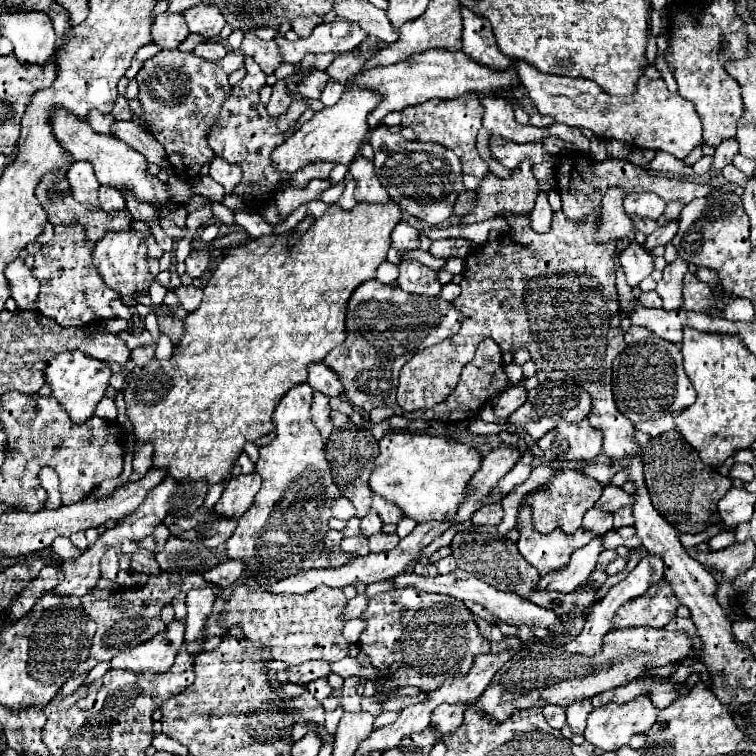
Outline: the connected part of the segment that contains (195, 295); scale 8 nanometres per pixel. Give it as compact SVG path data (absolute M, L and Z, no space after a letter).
M180 286L174 292L180 298L182 308L186 308L188 312L194 312L200 306L200 302L202 302L202 288L196 288L196 286Z

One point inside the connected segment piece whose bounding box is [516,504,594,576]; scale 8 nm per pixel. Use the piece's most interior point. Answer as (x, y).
(547, 553)

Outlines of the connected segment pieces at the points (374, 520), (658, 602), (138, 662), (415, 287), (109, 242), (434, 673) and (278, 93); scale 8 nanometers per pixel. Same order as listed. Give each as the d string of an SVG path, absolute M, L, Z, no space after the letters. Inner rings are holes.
M370 510L364 518L362 518L362 532L366 534L366 536L372 536L372 534L378 534L382 530L382 520L380 520L380 516L374 512L374 510Z
M660 580L650 586L650 590L624 606L614 614L612 628L632 628L632 626L650 626L664 628L676 618L676 608L680 606L678 598L670 590L670 584Z
M174 618L164 632L156 634L148 642L142 642L132 650L116 654L112 658L112 668L152 674L162 674L170 670L180 646L184 644L184 628L186 624Z
M404 260L400 264L398 286L406 292L424 294L424 296L438 296L440 288L442 288L438 274L432 268L424 266L416 260Z
M110 232L106 234L94 250L94 266L98 268L98 272L102 274L102 280L120 292L120 298L126 302L126 306L130 306L130 310L134 312L132 304L136 302L134 292L146 292L146 288L152 284L152 276L148 272L148 262L146 262L146 244L144 244L144 236L132 232Z
M396 588L370 598L362 614L368 626L358 646L370 658L378 676L398 680L398 686L416 686L420 692L430 692L442 686L446 678L466 674L476 654L490 652L490 642L480 636L466 606L454 598L452 604L442 602L446 602L444 594L426 594L416 588ZM392 664L396 670L388 674Z
M278 80L276 86L274 86L274 92L272 92L272 98L270 98L270 102L266 104L268 114L278 118L278 116L282 116L282 114L290 108L290 104L292 104L292 98L290 98L288 92L286 92L286 82L284 82L284 80Z

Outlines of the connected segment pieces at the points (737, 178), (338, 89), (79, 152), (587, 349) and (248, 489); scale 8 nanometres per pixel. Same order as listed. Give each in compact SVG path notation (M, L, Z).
M728 164L724 170L722 170L722 176L728 180L728 182L732 182L732 184L738 184L738 182L742 182L746 176L744 176L744 172L740 172L736 166L732 166L732 164Z
M330 80L330 82L326 84L326 88L322 90L320 100L322 100L322 104L324 104L324 106L332 106L332 104L336 104L336 102L340 100L342 92L344 92L344 86L342 86L342 84L338 84L336 80Z
M58 108L54 110L54 114L50 116L50 126L54 132L54 138L58 138L58 144L72 156L72 160L86 160L94 166L96 178L100 184L108 184L114 188L126 188L130 190L138 200L146 200L146 202L162 202L166 204L170 200L168 196L168 188L166 184L162 184L156 176L152 176L146 166L148 162L144 160L142 154L138 154L136 150L132 150L126 142L112 138L112 136L104 136L104 134L96 134L84 120L76 118L72 112Z
M560 212L552 214L552 230L548 234L538 234L530 228L530 216L516 216L516 214L502 214L508 222L510 232L502 234L494 242L486 242L476 246L468 252L464 260L464 272L460 280L462 294L454 300L454 306L466 314L460 332L436 346L430 346L418 352L406 366L400 370L400 384L398 384L398 406L404 412L426 410L434 404L444 402L458 384L460 370L474 358L476 346L484 338L492 338L500 344L503 353L514 352L514 348L526 348L532 354L532 360L538 364L538 370L544 372L548 378L570 378L572 382L584 384L588 394L592 396L592 412L588 416L590 424L604 432L604 454L618 462L636 450L634 434L636 428L624 414L618 412L614 398L612 398L612 362L614 358L626 348L624 332L620 328L620 306L618 294L614 286L614 252L616 240L600 242L596 238L600 226L600 212L592 212L580 222L566 218Z
M252 472L246 476L240 474L240 476L232 478L226 484L226 490L214 508L218 510L218 514L226 514L226 516L238 520L242 516L242 512L246 512L246 508L254 500L254 496L258 494L260 484L262 484L262 478L258 472Z

